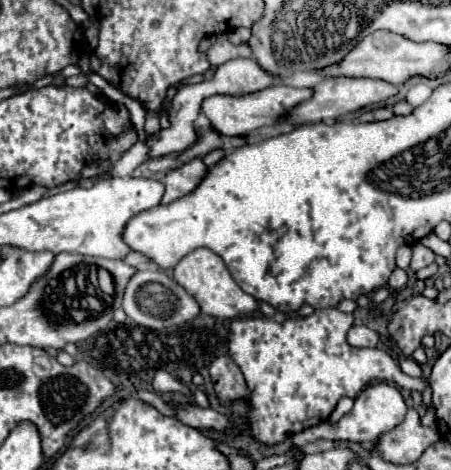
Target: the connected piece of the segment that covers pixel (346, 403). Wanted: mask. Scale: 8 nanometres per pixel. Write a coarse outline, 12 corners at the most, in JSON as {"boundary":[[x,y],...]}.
{"boundary":[[342,397],[332,411],[330,421],[338,421],[352,409],[354,399]]}

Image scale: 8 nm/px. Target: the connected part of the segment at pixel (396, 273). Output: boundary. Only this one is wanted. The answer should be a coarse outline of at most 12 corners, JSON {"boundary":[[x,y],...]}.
{"boundary":[[394,269],[388,287],[404,289],[408,275],[404,269]]}

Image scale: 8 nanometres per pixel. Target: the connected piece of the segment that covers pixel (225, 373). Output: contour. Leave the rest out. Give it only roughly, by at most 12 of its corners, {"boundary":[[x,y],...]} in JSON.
{"boundary":[[228,355],[210,363],[218,399],[224,403],[248,395],[238,365]]}

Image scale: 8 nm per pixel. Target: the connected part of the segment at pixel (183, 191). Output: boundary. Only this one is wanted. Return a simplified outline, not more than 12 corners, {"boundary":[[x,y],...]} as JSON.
{"boundary":[[194,159],[164,177],[160,203],[188,195],[206,175],[202,159]]}

